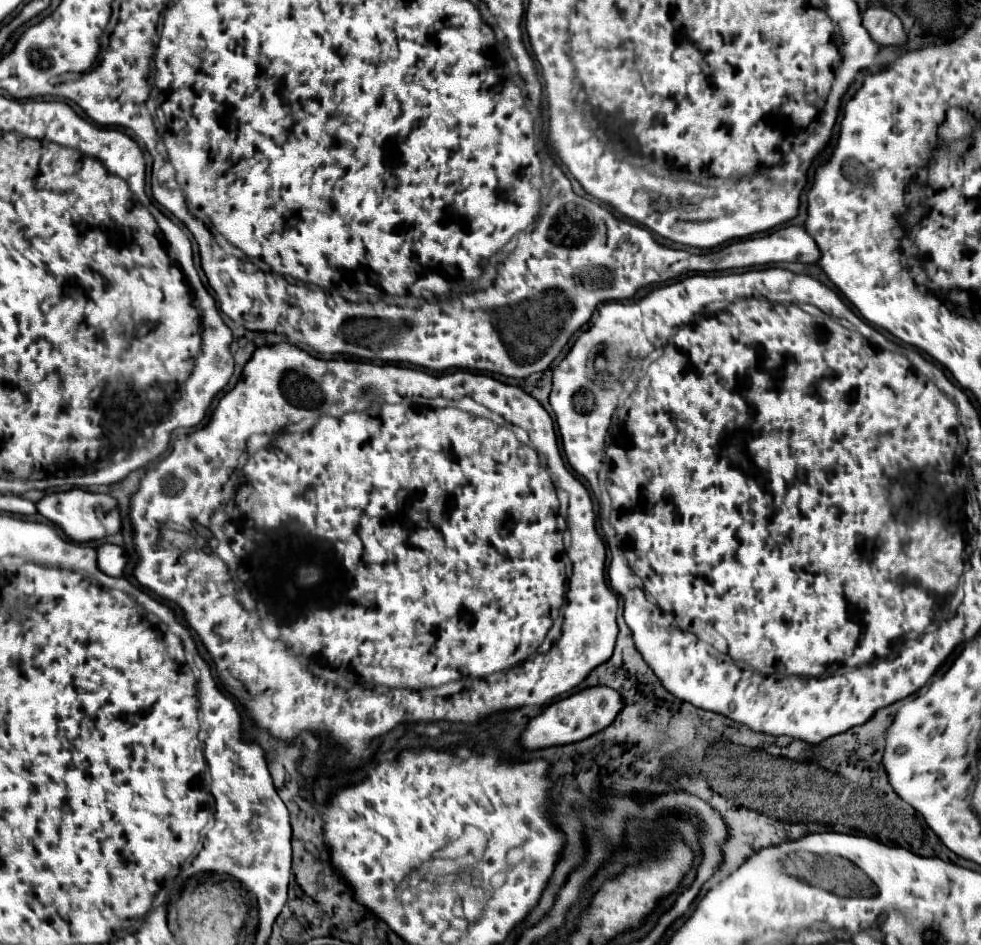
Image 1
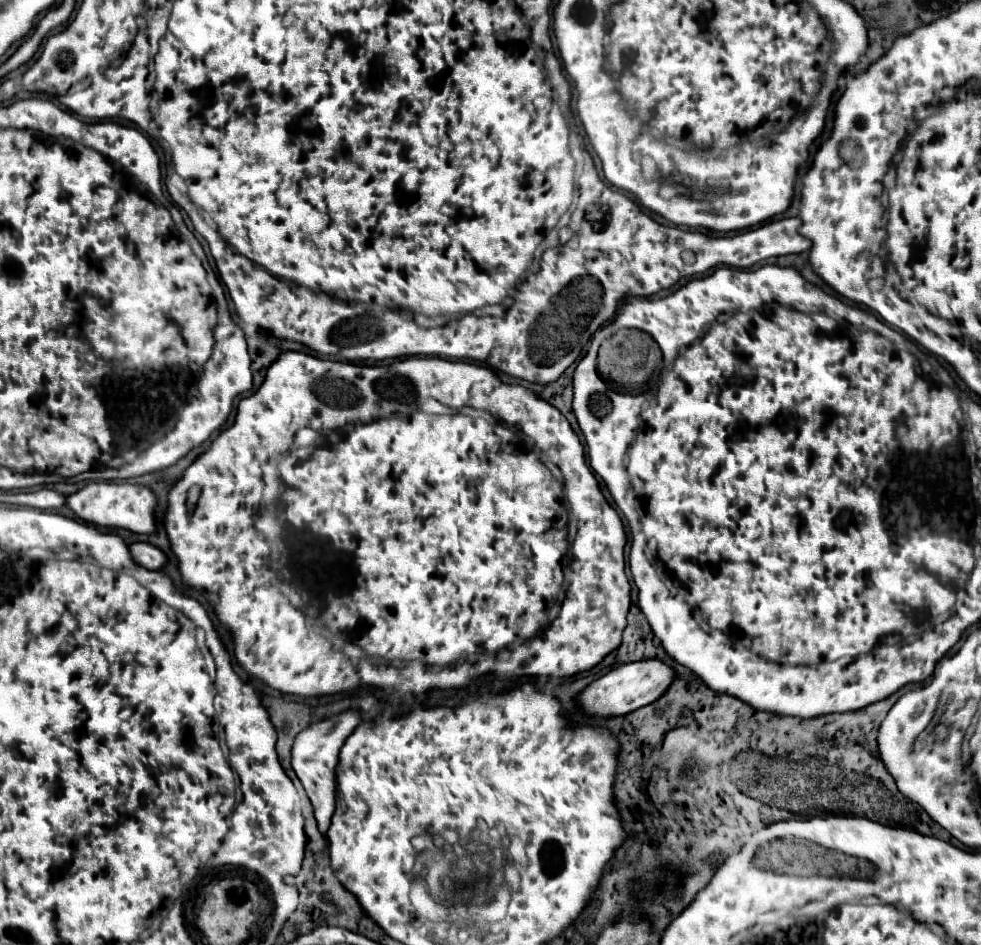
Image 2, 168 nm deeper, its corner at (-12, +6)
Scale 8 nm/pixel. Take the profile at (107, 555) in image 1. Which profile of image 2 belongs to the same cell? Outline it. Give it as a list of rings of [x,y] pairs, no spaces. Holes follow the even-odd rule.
[[[135,542],[131,544],[131,554],[137,564],[141,564],[147,570],[161,570],[167,564],[167,554],[155,548],[153,544],[147,542]]]

